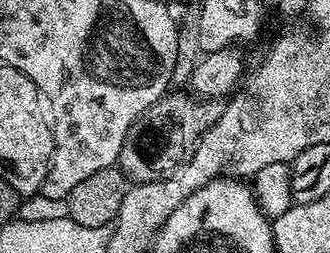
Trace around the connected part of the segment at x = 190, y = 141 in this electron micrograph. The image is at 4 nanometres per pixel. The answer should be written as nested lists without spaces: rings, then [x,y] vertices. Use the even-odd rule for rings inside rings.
[[[166,92],[137,117],[135,124],[131,124],[117,157],[117,165],[133,184],[169,178],[193,155],[201,135],[213,127],[223,111],[225,102],[220,98],[198,98],[189,92]]]

